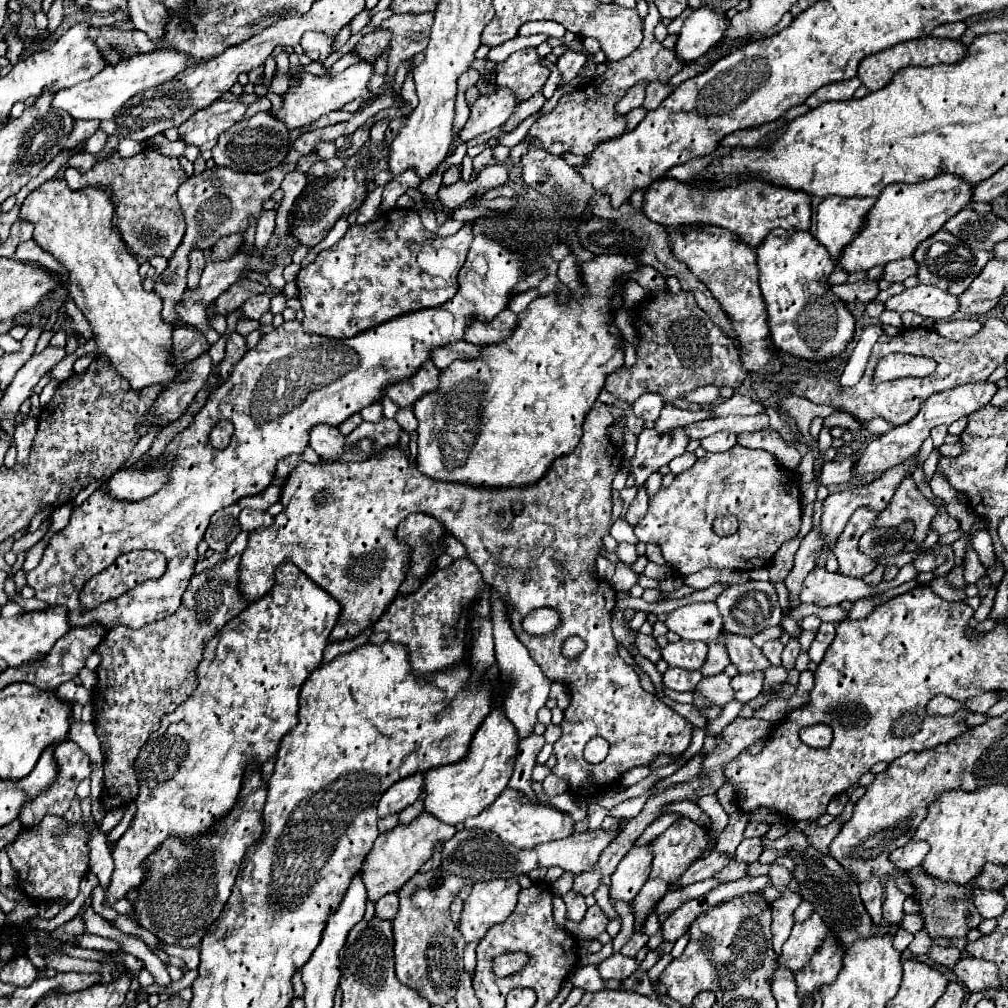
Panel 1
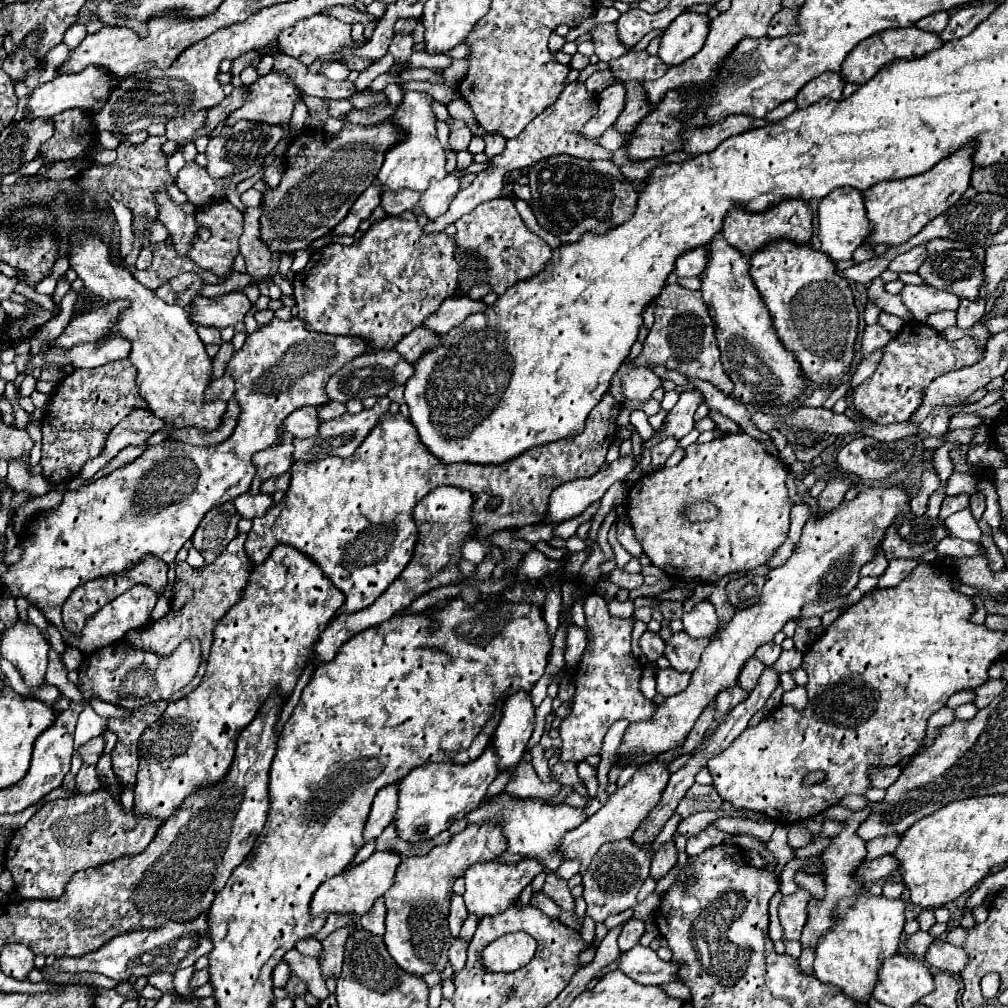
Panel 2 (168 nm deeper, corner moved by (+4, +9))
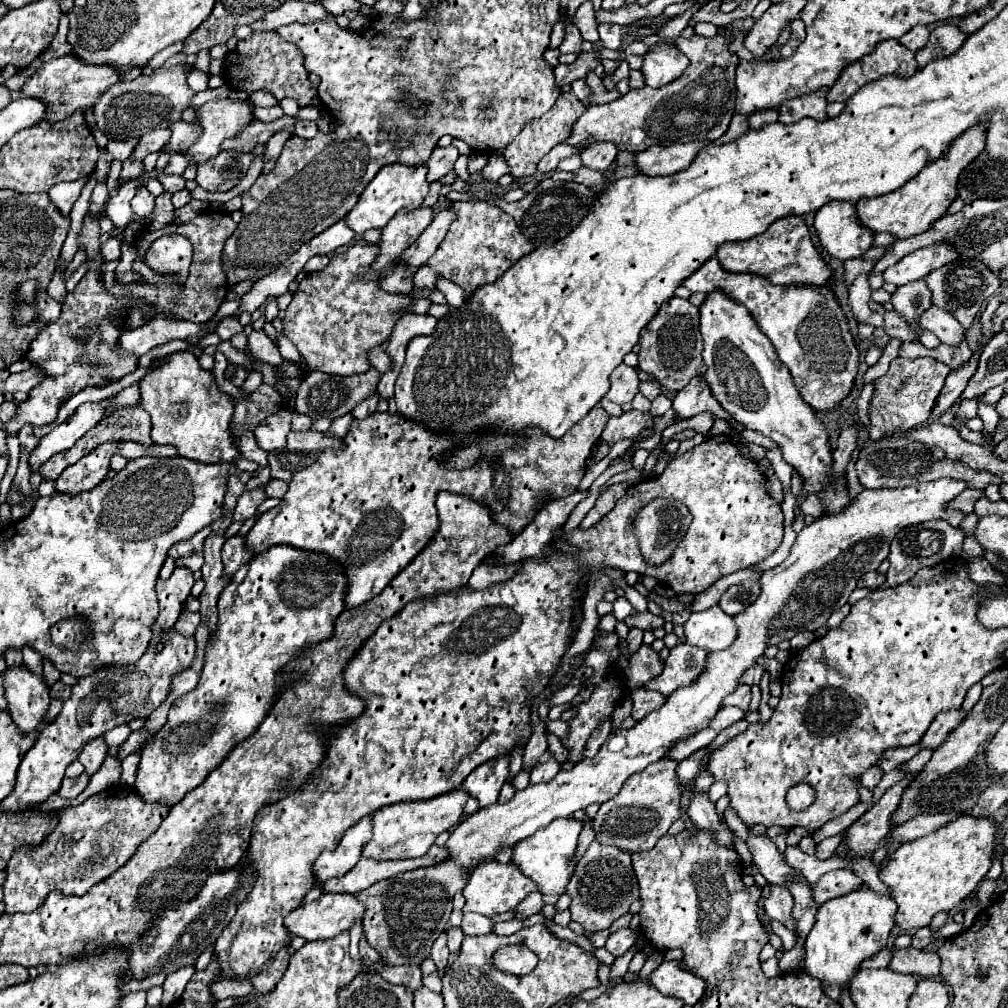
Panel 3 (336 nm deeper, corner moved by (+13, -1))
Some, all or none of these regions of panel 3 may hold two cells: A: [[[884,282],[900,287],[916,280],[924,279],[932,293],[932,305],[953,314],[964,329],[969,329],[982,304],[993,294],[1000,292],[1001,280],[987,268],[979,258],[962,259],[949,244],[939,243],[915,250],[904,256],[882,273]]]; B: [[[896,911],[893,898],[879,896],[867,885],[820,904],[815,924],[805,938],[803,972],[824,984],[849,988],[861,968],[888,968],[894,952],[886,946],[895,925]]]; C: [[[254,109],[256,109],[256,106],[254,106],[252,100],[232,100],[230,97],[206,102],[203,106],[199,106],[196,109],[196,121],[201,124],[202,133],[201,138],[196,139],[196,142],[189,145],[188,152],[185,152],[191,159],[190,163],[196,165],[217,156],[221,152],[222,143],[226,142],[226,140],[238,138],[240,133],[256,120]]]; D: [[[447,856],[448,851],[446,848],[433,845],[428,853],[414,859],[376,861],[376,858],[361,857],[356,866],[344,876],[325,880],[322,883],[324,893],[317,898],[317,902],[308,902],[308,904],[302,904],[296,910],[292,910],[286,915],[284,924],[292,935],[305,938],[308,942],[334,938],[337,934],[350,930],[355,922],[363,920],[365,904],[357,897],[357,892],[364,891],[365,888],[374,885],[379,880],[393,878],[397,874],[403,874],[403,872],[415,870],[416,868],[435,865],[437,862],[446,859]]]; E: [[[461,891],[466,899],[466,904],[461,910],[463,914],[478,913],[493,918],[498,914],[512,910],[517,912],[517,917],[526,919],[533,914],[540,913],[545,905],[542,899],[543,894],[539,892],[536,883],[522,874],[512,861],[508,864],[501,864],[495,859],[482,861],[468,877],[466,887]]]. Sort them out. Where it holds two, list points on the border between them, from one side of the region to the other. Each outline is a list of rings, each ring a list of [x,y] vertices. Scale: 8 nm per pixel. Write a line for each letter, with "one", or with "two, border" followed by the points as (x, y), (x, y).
A: two, border (959, 258), (932, 269), (922, 278)
B: two, border (885, 947), (866, 959), (860, 965), (861, 967)
C: one
D: two, border (324, 893), (346, 892), (355, 894)
E: two, border (537, 890), (531, 891), (515, 907), (515, 910)

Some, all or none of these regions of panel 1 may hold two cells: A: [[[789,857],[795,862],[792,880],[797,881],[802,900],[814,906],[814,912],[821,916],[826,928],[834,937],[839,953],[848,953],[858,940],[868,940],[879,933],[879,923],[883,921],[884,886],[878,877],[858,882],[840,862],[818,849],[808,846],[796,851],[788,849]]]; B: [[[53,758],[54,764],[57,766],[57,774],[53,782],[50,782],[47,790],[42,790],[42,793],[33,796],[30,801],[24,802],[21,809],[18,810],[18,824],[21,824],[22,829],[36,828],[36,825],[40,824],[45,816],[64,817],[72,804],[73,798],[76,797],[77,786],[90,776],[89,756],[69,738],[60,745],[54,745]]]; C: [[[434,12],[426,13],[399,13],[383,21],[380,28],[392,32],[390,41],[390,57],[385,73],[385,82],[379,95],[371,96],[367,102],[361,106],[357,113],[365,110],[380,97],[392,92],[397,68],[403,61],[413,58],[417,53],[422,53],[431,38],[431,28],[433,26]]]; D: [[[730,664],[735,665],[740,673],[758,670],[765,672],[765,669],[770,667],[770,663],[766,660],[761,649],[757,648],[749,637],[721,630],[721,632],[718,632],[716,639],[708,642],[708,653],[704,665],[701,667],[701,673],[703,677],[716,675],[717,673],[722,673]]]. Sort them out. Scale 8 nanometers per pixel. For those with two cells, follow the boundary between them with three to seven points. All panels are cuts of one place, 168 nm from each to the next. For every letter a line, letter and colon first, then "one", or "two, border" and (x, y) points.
A: two, border (860, 882), (859, 896), (870, 919), (877, 927)
B: one
C: one
D: two, border (715, 639), (718, 639), (724, 645), (730, 663)

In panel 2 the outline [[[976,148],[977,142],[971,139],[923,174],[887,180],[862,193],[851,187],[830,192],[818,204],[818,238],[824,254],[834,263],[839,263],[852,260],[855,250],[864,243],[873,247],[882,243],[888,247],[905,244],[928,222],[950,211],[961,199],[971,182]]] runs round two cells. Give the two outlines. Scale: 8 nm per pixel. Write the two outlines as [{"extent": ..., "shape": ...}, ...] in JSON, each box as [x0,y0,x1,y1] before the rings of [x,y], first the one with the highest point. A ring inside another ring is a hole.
[{"extent":[862,139,977,247],"shape":[[[971,139],[962,148],[958,148],[957,152],[946,156],[923,174],[887,180],[862,192],[867,219],[872,226],[866,244],[873,247],[882,243],[888,247],[905,244],[905,241],[919,233],[933,218],[950,211],[969,188],[976,148],[977,142]]]},{"extent":[818,187,872,263],"shape":[[[851,187],[833,190],[818,204],[818,231],[821,248],[834,263],[852,260],[855,250],[866,243],[872,226],[867,219],[863,193]]]}]

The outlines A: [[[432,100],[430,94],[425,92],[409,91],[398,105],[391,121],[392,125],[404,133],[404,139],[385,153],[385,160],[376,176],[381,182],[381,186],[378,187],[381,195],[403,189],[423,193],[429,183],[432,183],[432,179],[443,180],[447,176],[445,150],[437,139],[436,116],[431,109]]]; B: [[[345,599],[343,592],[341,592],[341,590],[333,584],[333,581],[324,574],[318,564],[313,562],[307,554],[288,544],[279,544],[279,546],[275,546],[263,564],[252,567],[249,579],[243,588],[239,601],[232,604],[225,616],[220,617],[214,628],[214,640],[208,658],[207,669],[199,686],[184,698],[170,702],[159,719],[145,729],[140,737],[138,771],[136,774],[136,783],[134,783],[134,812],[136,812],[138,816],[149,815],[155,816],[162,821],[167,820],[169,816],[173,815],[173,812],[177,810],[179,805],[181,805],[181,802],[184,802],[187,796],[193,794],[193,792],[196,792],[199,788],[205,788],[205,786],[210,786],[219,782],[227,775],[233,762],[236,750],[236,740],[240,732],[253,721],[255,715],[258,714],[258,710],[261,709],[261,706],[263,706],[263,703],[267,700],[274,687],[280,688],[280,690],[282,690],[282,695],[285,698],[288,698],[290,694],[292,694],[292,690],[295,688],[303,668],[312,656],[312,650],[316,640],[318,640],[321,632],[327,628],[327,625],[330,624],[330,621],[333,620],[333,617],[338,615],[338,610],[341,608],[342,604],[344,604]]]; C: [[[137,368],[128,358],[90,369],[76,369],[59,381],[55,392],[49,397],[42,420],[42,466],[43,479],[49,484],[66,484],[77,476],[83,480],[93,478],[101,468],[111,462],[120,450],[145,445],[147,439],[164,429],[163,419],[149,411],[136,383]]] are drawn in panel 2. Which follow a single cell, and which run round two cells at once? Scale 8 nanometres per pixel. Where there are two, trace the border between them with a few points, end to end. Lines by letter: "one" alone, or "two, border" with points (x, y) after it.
A: one
B: one
C: two, border (147, 409), (137, 407), (117, 423), (105, 436), (100, 452), (80, 468), (78, 475)

